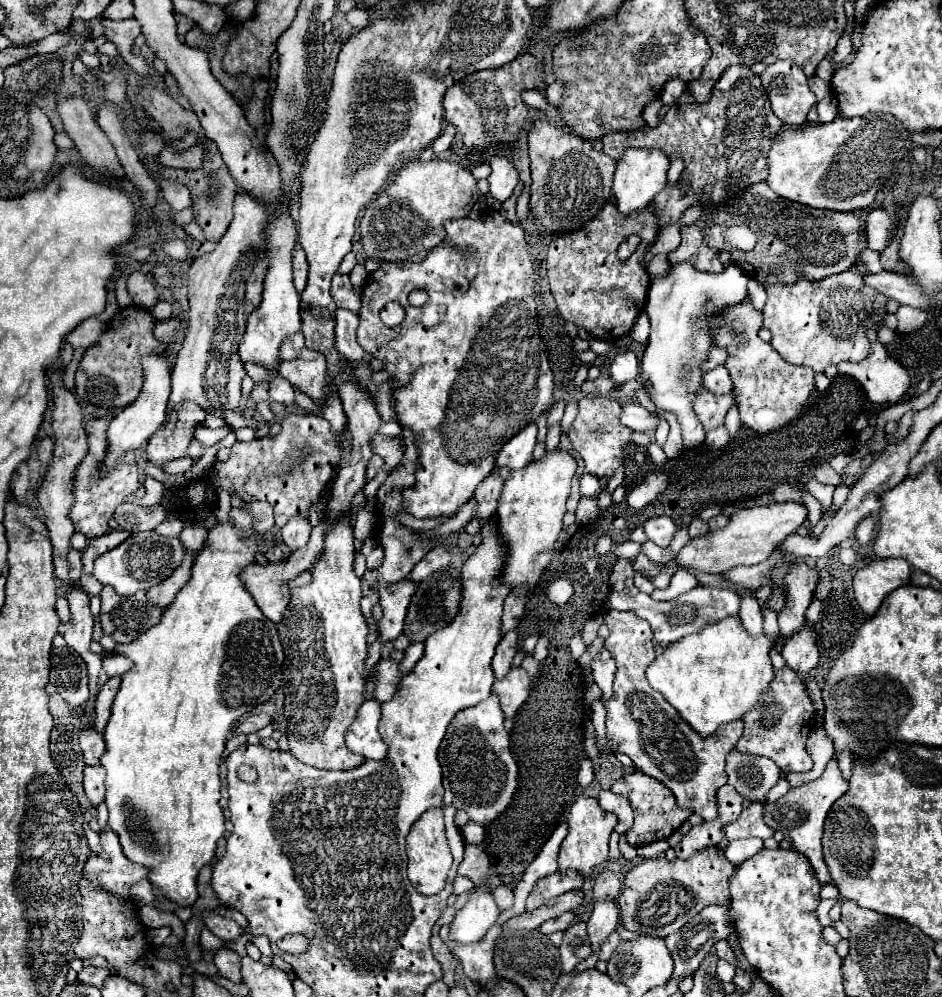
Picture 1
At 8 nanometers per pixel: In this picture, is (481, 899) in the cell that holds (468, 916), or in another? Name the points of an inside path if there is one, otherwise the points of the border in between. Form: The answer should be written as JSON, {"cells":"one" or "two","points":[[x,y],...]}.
{"cells":"one","points":[[478,912]]}

